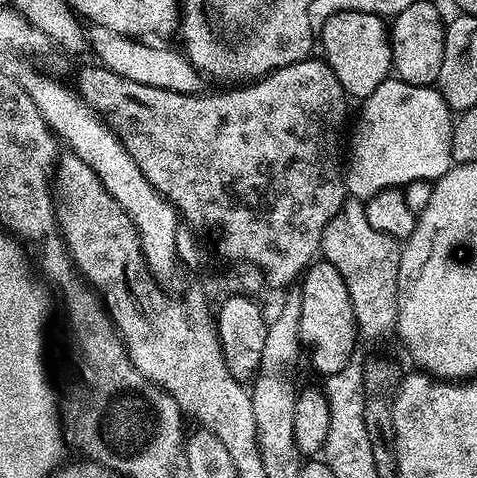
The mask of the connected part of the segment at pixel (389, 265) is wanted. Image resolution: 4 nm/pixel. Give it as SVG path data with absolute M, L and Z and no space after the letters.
M346 200L339 213L324 227L320 254L343 277L351 297L358 334L364 340L379 339L396 328L400 248L398 240L387 237L368 224L364 204L360 200Z

